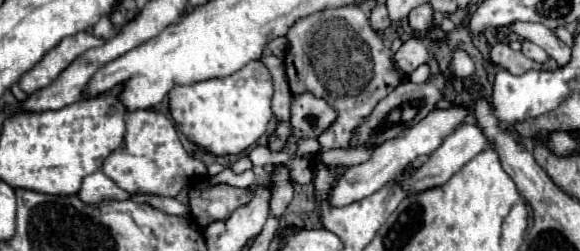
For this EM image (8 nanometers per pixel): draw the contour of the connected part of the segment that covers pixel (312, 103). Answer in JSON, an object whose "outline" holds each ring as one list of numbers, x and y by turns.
{"outline":[[303,93,293,97,291,101,291,123,293,123,293,135,287,141,287,153,295,155,297,139,301,137,319,137,325,129,331,127,335,121,335,111,327,107,325,99,317,99,311,93]]}

